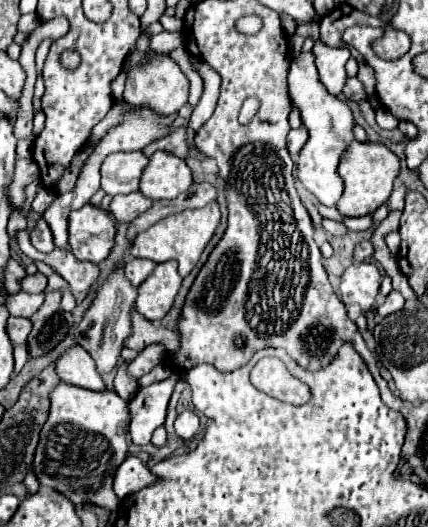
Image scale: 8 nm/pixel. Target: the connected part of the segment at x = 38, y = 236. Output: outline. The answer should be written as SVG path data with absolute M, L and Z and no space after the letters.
M40 220L36 224L36 228L30 232L30 239L33 246L40 252L49 253L55 248L53 235L46 220Z

